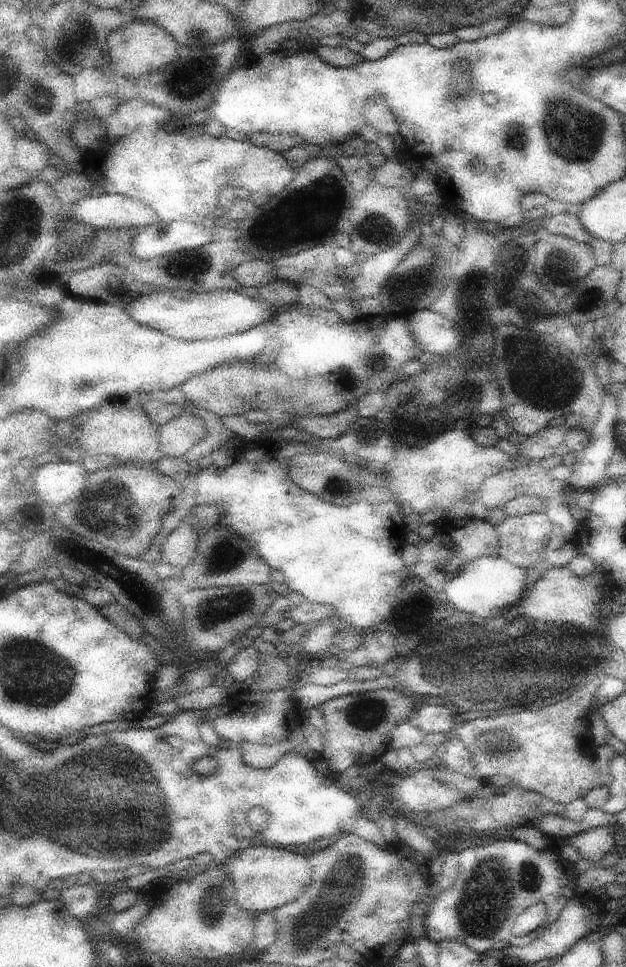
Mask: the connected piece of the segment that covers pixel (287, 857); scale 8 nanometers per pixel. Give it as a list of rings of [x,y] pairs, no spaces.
[[[253,845],[240,850],[225,868],[235,888],[236,904],[245,911],[267,913],[299,899],[308,890],[314,869],[308,857],[282,848]]]

